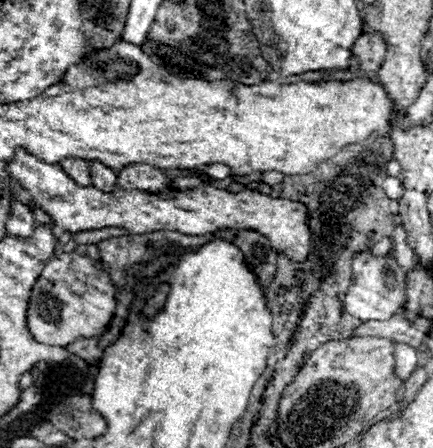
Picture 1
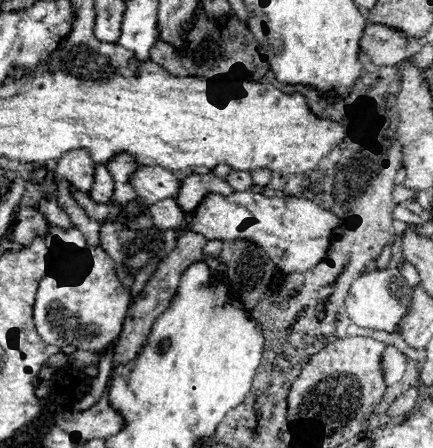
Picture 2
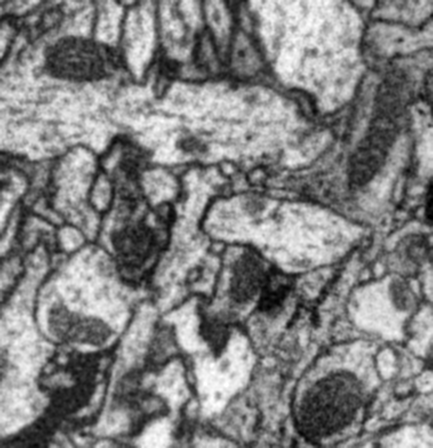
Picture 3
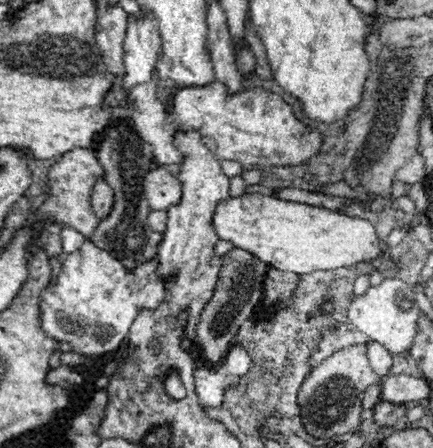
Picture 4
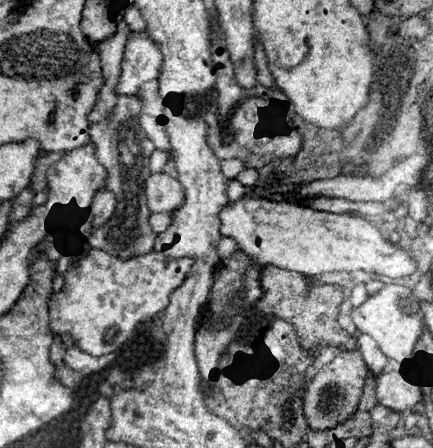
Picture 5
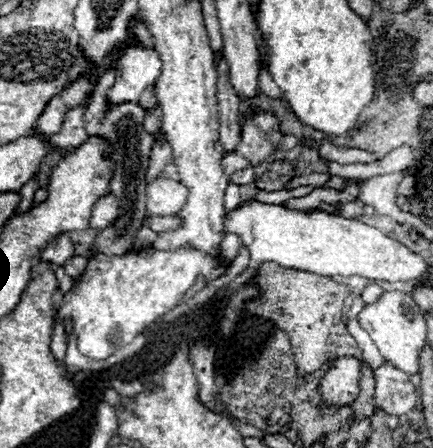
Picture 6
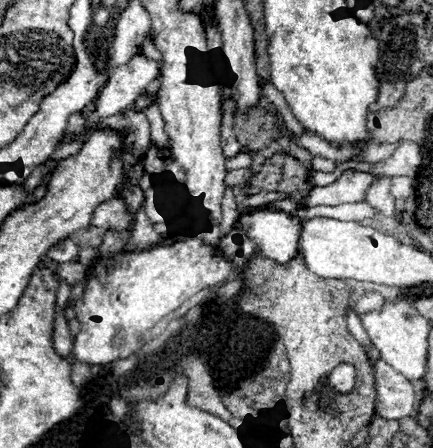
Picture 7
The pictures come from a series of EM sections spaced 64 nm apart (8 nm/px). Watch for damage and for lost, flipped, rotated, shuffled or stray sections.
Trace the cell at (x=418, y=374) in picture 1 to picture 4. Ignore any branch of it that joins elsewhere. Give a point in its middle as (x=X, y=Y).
(x=388, y=414)

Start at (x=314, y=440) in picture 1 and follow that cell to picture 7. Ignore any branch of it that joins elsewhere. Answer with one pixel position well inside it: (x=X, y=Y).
(x=342, y=379)

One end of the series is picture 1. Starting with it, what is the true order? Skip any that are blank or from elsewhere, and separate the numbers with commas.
1, 2, 3, 4, 5, 6, 7

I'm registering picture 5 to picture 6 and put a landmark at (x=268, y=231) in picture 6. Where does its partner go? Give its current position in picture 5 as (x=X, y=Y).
(x=268, y=231)

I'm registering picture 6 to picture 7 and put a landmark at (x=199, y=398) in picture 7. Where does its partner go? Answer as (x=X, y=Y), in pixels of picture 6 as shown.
(x=199, y=398)

